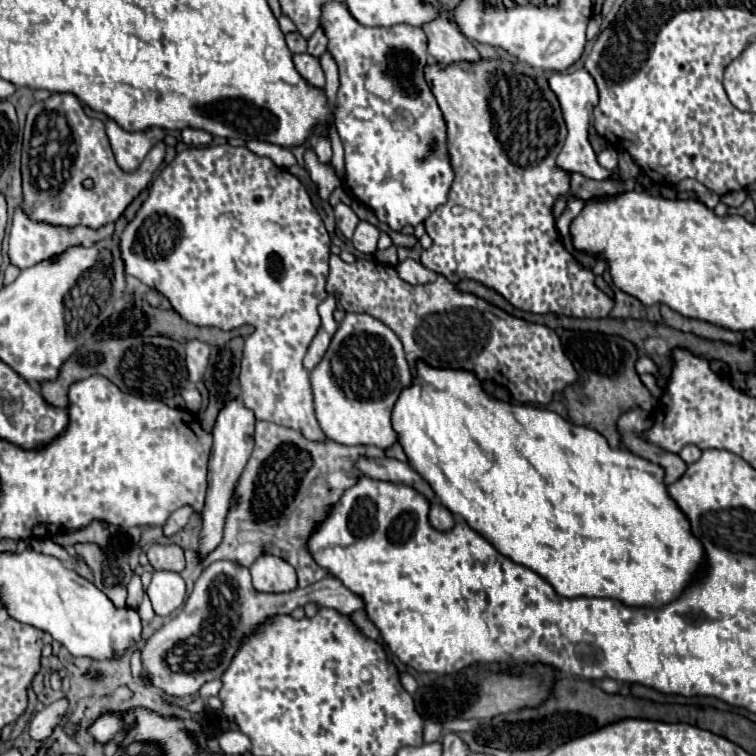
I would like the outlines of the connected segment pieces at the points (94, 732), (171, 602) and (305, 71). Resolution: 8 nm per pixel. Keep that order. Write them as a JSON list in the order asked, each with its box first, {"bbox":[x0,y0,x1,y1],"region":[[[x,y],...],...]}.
[{"bbox":[90,715,124,743],"region":[[[106,715],[106,717],[100,717],[92,729],[90,729],[90,735],[100,741],[100,743],[108,743],[124,725],[124,719],[120,715]]]},{"bbox":[148,571,186,615],"region":[[[154,571],[148,585],[148,597],[152,601],[156,615],[170,615],[176,607],[182,605],[186,597],[186,585],[180,573],[174,571]]]},{"bbox":[294,53,324,89],"region":[[[302,53],[302,55],[294,55],[294,65],[296,65],[296,71],[308,81],[308,85],[312,87],[318,87],[322,89],[324,87],[324,73],[320,69],[320,61],[308,53]]]}]

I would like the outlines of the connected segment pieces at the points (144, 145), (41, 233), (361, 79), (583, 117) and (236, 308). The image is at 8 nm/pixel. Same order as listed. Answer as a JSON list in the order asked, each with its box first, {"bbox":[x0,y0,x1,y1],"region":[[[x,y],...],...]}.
[{"bbox":[106,119,164,171],"region":[[[112,119],[106,121],[106,133],[110,137],[116,161],[124,171],[138,169],[138,163],[142,163],[142,159],[152,149],[152,145],[156,145],[158,141],[164,139],[164,131],[158,127],[130,133],[130,131],[124,131]]]},{"bbox":[8,207,114,269],"region":[[[18,207],[14,211],[14,219],[12,219],[12,227],[10,227],[10,237],[8,237],[8,257],[10,263],[18,269],[28,269],[34,267],[42,261],[52,261],[54,257],[62,255],[66,249],[70,247],[92,247],[96,241],[110,237],[114,231],[114,225],[106,225],[98,231],[88,229],[88,227],[76,227],[66,231],[66,227],[46,227],[46,223],[34,223],[32,219],[26,219],[26,213],[22,211],[22,207]]]},{"bbox":[320,1,454,231],"region":[[[328,1],[322,5],[320,27],[328,37],[328,53],[340,71],[340,89],[332,113],[344,145],[344,183],[356,199],[368,205],[376,217],[382,223],[388,223],[394,231],[402,231],[404,225],[416,227],[436,207],[446,203],[454,181],[446,143],[446,121],[428,81],[424,79],[424,67],[428,65],[428,37],[420,27],[412,25],[360,25],[342,1]]]},{"bbox":[548,69,612,181],"region":[[[578,69],[574,73],[560,71],[560,73],[552,73],[548,77],[548,83],[550,83],[550,89],[556,93],[556,97],[560,101],[562,115],[564,115],[564,121],[566,121],[566,127],[568,127],[566,143],[564,143],[560,155],[558,155],[558,167],[562,167],[566,171],[582,173],[584,177],[590,177],[590,179],[596,179],[596,181],[610,179],[612,177],[612,171],[606,171],[604,167],[598,165],[596,153],[594,153],[594,149],[592,149],[592,145],[588,141],[590,115],[592,115],[594,105],[598,103],[598,89],[596,89],[596,83],[594,83],[592,75],[586,69]]]},{"bbox":[120,145,330,439],"region":[[[208,145],[208,147],[188,147],[182,153],[176,155],[176,159],[166,165],[160,175],[154,179],[150,187],[148,199],[142,203],[140,211],[136,217],[126,225],[124,233],[120,235],[120,257],[124,261],[124,271],[126,275],[132,275],[146,283],[148,287],[156,289],[164,297],[170,299],[172,307],[180,313],[182,319],[194,325],[204,325],[204,327],[218,327],[218,329],[236,329],[242,325],[254,325],[256,331],[246,339],[244,345],[244,355],[242,355],[242,369],[240,369],[240,387],[242,387],[242,403],[248,407],[256,419],[260,421],[270,421],[282,427],[298,429],[302,431],[308,439],[326,439],[322,429],[318,427],[318,421],[314,417],[314,407],[312,407],[312,389],[308,381],[308,371],[302,365],[302,359],[308,351],[308,345],[312,343],[318,327],[320,327],[320,317],[318,317],[318,303],[326,299],[326,277],[328,277],[328,257],[330,257],[330,237],[328,231],[314,209],[308,191],[304,185],[290,175],[286,169],[276,167],[270,159],[258,157],[252,153],[248,147],[232,147],[232,145]]]}]

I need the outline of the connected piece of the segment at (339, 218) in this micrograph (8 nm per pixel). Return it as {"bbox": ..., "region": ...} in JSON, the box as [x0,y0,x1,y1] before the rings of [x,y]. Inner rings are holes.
{"bbox":[334,203,360,239],"region":[[[338,203],[338,205],[334,207],[334,215],[336,215],[336,225],[338,225],[338,229],[344,233],[346,239],[350,239],[352,233],[354,233],[354,229],[356,229],[356,225],[358,225],[358,221],[360,221],[360,219],[356,217],[356,213],[354,213],[348,205]]]}

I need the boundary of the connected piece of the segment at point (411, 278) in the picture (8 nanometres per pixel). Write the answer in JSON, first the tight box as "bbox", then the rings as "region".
{"bbox":[396,259,436,285],"region":[[[404,259],[396,265],[396,271],[400,275],[400,279],[404,279],[410,285],[418,285],[418,283],[430,283],[436,279],[436,273],[422,267],[422,263],[414,261],[414,259]]]}

